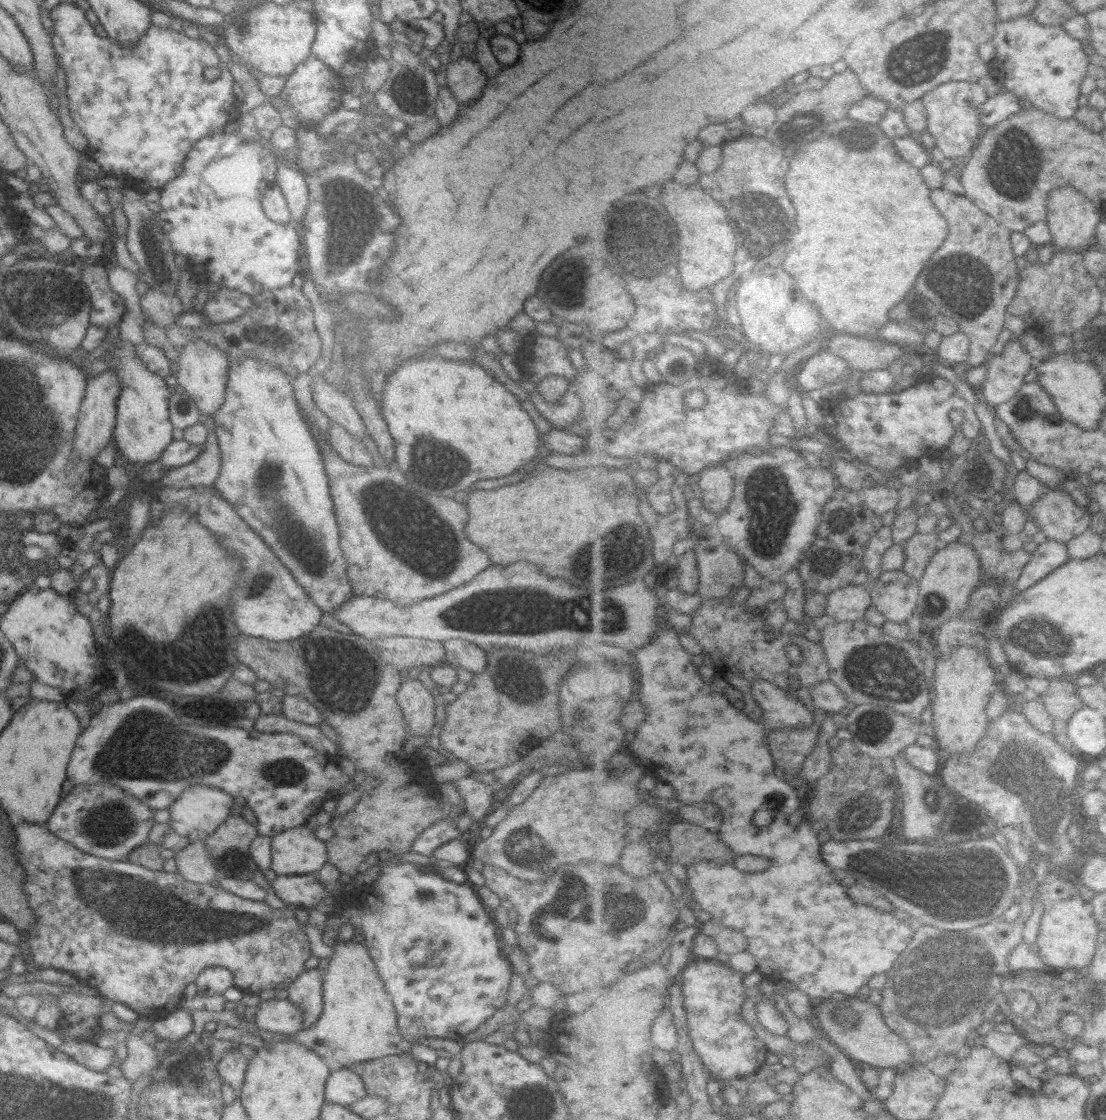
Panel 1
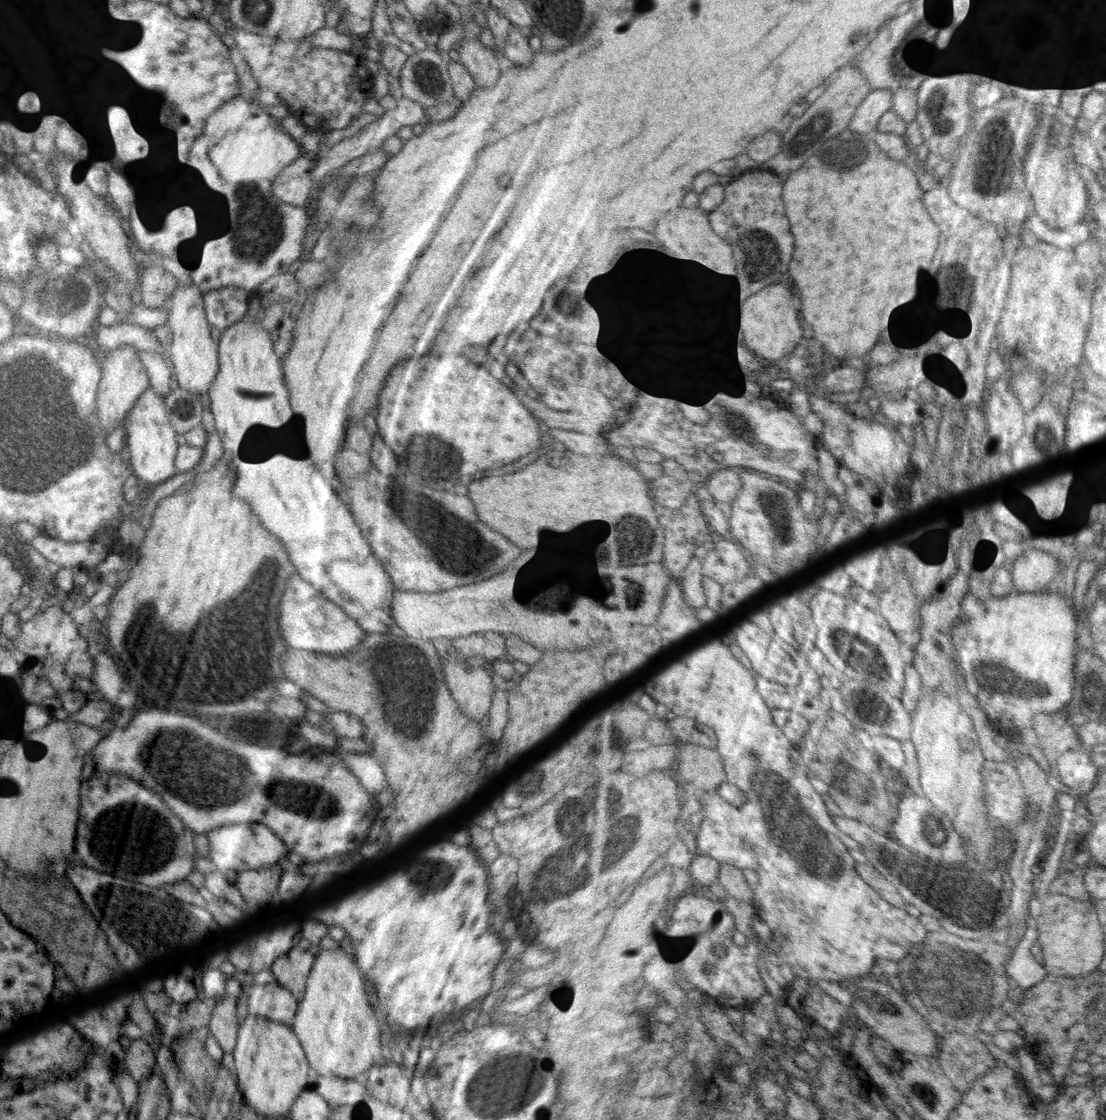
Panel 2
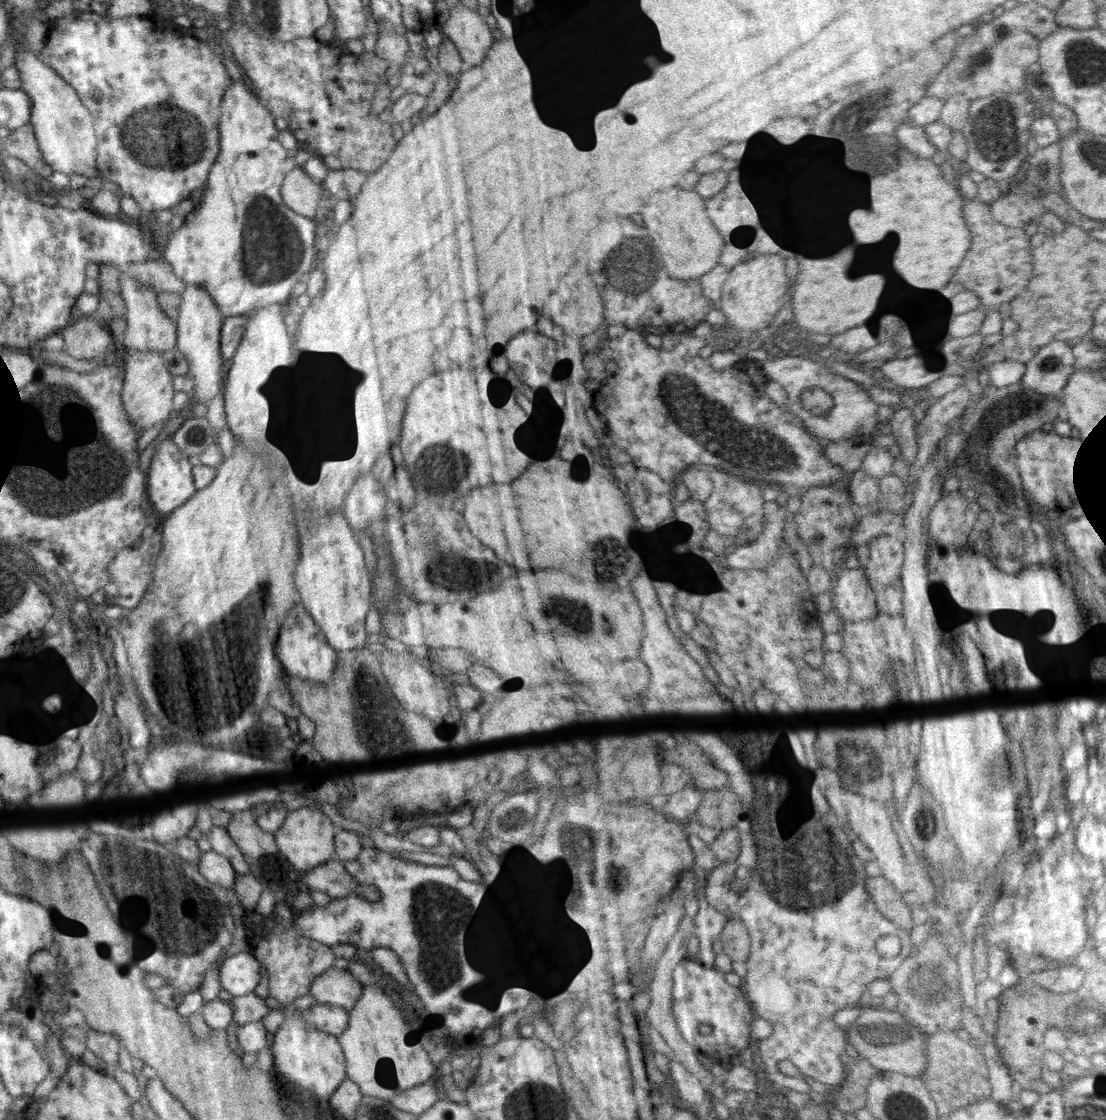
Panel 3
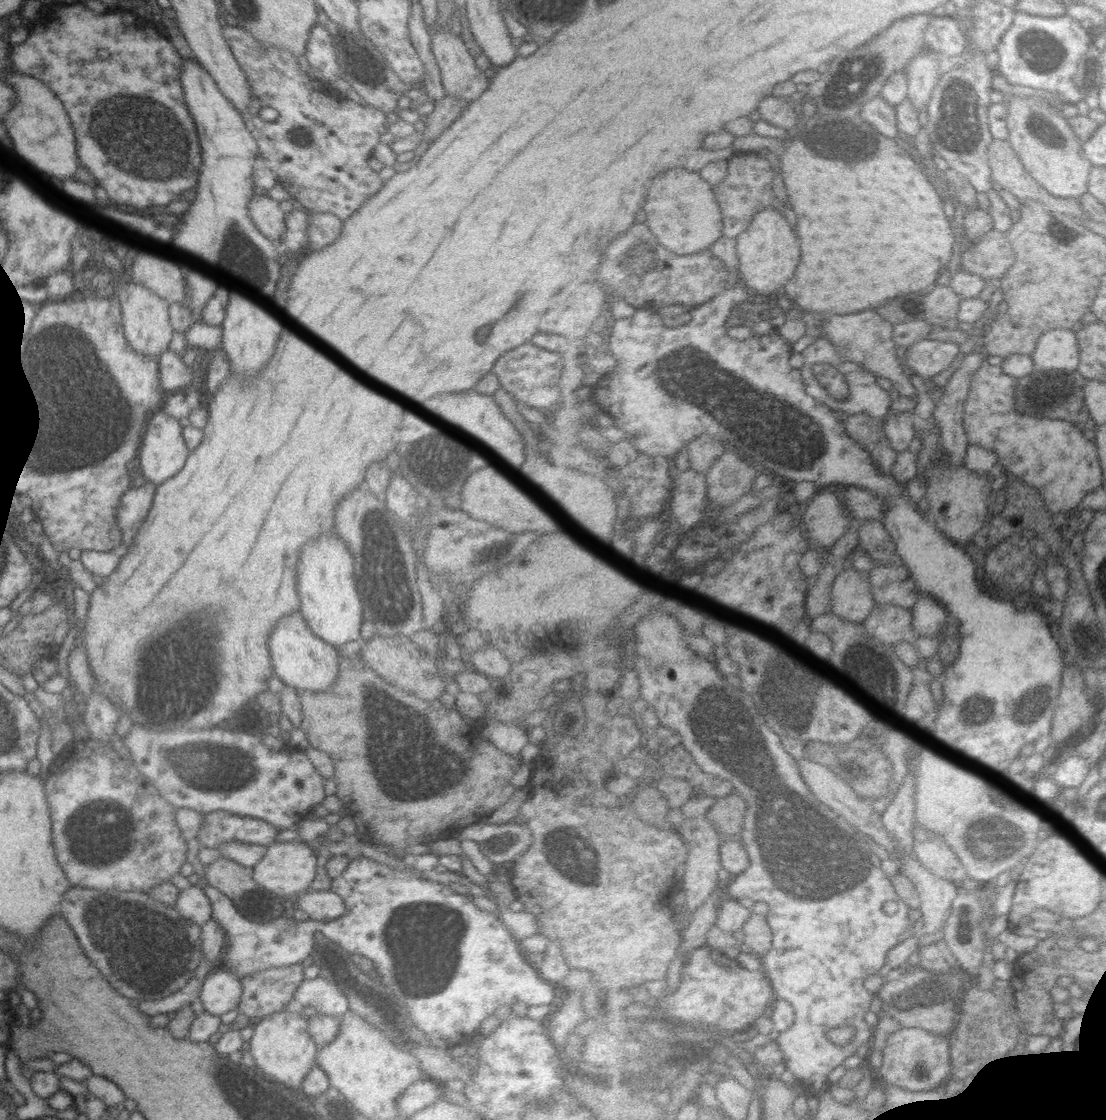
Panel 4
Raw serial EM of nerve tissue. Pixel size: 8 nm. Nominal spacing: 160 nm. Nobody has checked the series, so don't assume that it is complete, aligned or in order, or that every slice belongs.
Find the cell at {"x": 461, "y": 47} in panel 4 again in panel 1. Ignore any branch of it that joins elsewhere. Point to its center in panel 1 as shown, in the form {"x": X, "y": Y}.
{"x": 464, "y": 80}

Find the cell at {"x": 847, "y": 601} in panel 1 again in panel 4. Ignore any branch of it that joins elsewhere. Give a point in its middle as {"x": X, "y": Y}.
{"x": 852, "y": 595}

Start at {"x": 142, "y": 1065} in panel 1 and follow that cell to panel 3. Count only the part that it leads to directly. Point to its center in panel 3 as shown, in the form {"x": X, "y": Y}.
{"x": 167, "y": 1109}

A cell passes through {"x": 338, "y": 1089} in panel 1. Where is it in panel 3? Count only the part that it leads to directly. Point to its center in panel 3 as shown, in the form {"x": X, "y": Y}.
{"x": 418, "y": 1100}

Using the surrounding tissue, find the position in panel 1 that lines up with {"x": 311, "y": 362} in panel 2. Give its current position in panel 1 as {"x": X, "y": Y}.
{"x": 323, "y": 374}

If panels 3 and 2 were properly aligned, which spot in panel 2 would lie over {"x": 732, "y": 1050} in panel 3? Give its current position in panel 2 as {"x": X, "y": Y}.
{"x": 740, "y": 994}

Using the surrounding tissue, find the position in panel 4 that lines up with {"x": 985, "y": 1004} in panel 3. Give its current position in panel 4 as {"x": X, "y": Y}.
{"x": 996, "y": 958}

